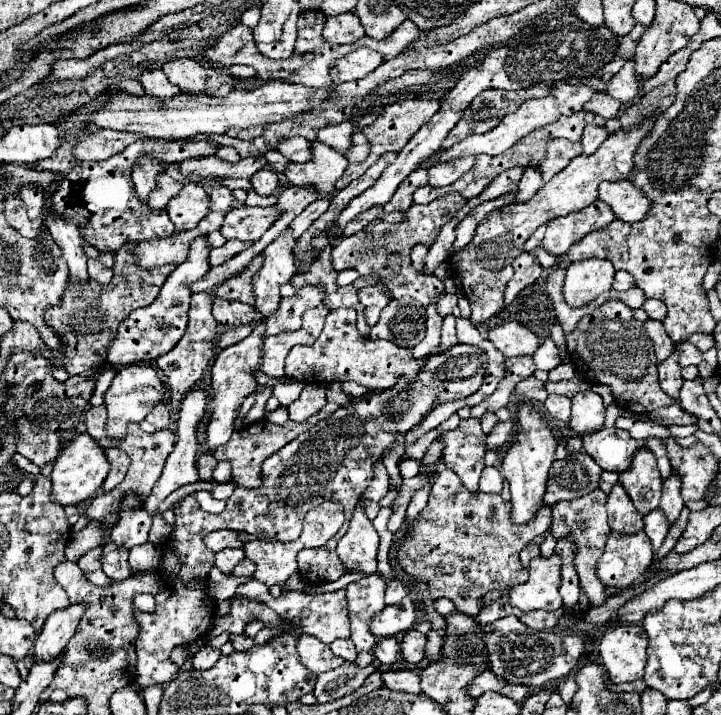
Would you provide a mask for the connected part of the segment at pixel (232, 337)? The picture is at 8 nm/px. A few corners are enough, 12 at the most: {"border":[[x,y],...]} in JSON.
{"border":[[251,326],[231,328],[219,336],[219,348],[233,346],[247,338]]}

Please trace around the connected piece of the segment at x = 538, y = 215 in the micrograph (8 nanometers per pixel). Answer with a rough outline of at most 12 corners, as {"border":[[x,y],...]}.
{"border":[[655,114],[575,156],[529,202],[489,212],[449,260],[473,322],[503,308],[511,264],[541,224],[627,180]]}

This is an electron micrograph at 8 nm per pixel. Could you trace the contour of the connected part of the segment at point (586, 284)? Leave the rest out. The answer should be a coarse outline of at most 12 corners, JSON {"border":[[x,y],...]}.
{"border":[[571,262],[563,286],[571,306],[611,290],[613,264]]}

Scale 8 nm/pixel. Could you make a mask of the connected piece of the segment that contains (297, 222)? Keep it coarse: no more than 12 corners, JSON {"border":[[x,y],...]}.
{"border":[[327,198],[313,202],[289,224],[291,236],[299,240],[323,212]]}

